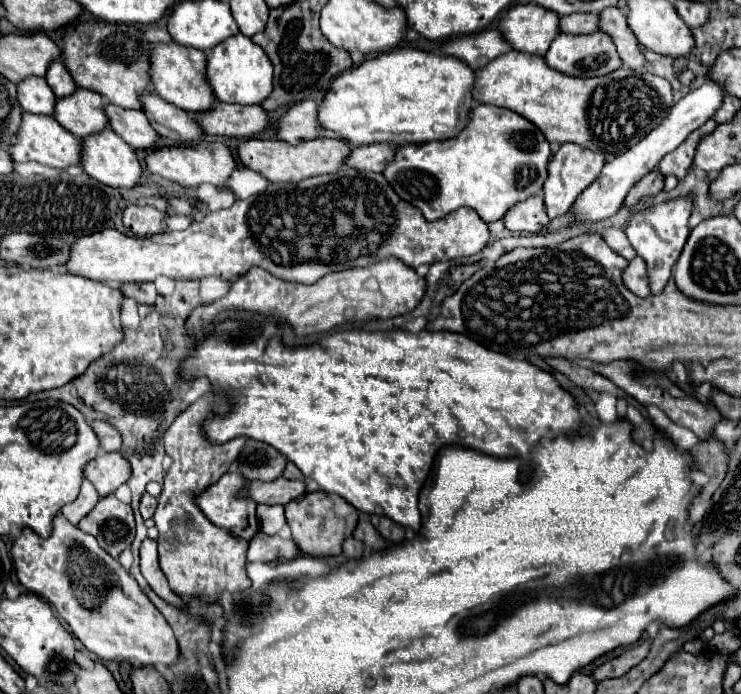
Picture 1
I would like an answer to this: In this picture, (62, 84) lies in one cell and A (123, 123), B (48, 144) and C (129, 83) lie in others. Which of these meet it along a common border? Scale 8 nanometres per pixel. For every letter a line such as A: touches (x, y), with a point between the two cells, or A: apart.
A: apart
B: apart
C: touches (69, 73)

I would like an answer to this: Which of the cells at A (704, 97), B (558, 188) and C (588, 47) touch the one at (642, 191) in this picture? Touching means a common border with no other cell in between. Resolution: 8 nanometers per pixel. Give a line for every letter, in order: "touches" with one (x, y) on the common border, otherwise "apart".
A: touches (636, 182)
B: apart
C: apart

